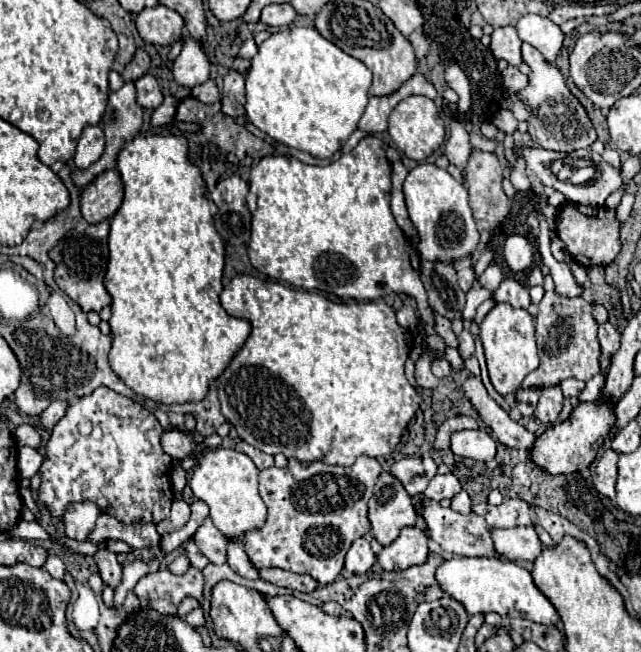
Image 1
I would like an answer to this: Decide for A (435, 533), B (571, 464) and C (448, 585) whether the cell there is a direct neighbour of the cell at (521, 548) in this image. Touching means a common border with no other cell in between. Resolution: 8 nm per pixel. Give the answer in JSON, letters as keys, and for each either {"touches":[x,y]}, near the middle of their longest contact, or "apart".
{"A":{"touches":[492,542]},"B":"apart","C":{"touches":[511,560]}}

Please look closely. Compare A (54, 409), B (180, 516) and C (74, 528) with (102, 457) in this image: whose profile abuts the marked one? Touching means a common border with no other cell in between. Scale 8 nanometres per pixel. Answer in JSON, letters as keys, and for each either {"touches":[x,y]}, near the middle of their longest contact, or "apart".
{"A":{"touches":[62,417]},"B":{"touches":[168,513]},"C":{"touches":[80,501]}}

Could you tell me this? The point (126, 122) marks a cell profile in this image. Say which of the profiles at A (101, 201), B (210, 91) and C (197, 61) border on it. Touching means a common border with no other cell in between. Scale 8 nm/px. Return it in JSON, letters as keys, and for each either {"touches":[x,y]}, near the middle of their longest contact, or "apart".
{"A":{"touches":[96,176]},"B":"apart","C":"apart"}

